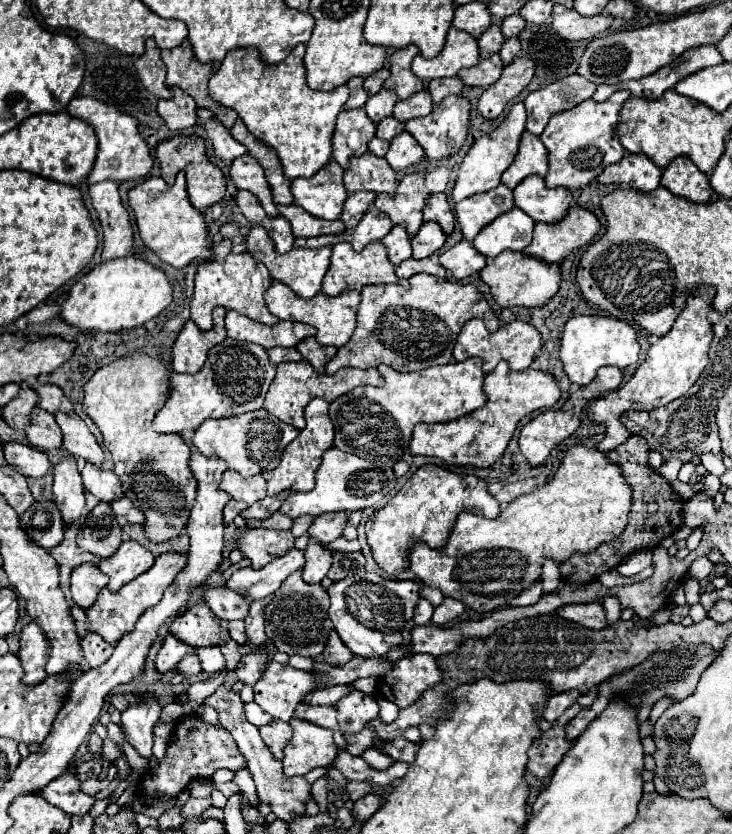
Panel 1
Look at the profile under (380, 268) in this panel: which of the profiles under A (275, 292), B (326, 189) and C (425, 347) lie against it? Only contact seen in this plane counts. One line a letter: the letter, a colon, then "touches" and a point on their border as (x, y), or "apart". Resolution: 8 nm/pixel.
A: touches (340, 293)
B: apart
C: touches (380, 283)

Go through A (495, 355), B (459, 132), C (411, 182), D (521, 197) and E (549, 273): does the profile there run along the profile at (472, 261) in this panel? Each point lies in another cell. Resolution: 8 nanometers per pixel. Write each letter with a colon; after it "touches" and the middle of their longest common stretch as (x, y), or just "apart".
A: apart
B: apart
C: apart
D: apart
E: touches (484, 267)

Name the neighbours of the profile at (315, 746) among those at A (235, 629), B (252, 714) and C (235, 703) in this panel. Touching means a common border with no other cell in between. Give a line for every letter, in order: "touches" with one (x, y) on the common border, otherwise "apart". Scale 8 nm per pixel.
A: apart
B: apart
C: touches (287, 774)

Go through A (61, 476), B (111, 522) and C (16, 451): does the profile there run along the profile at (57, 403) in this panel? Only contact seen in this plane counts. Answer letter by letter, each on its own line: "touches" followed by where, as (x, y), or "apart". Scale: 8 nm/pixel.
A: apart
B: apart
C: apart

